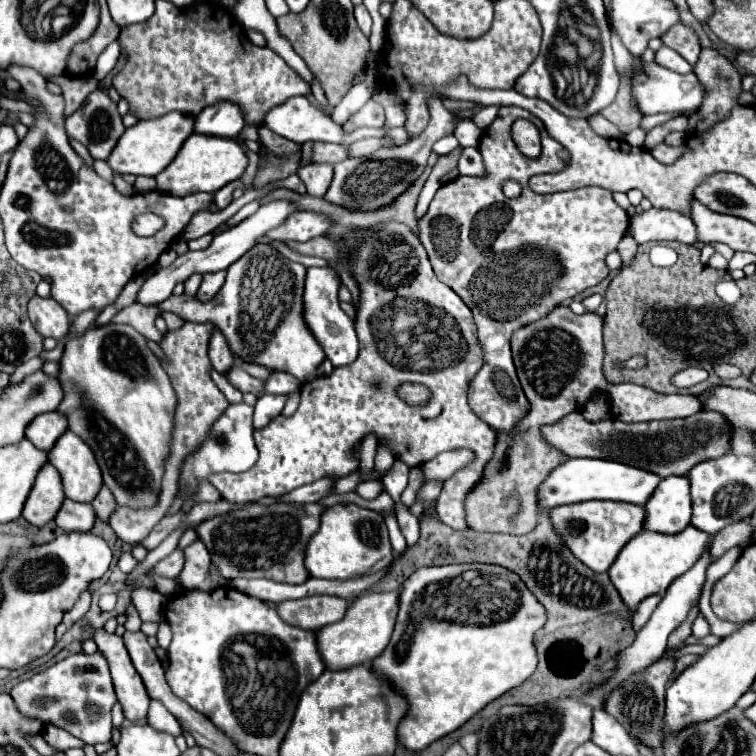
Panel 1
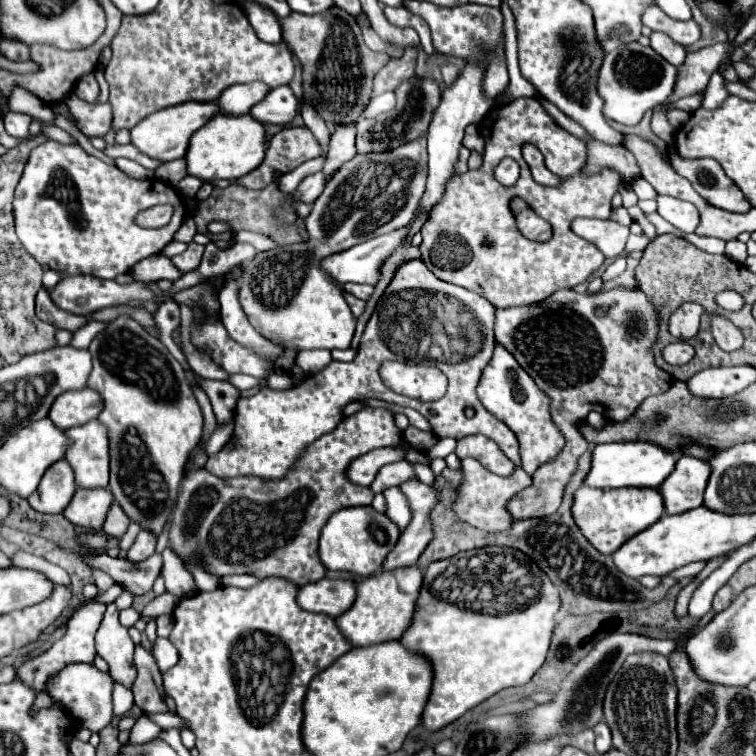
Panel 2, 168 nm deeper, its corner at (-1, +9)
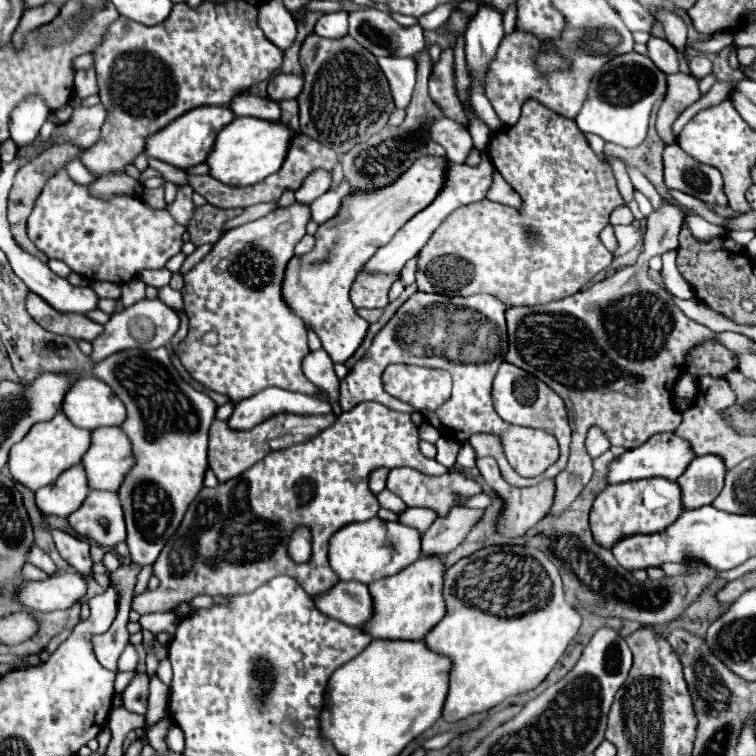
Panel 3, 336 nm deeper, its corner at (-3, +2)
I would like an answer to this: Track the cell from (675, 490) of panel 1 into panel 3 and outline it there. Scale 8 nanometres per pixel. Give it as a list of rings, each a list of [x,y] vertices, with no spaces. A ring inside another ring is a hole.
[[[708,454],[694,458],[684,474],[676,480],[682,490],[684,510],[694,510],[704,504],[712,504],[720,494],[726,476],[726,466],[720,456]]]

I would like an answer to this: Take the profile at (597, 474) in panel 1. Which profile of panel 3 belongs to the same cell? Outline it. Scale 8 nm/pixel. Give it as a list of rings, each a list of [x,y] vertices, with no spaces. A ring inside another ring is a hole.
[[[664,432],[664,434],[656,434],[652,436],[646,444],[626,450],[622,456],[614,458],[608,464],[608,484],[620,484],[620,482],[634,482],[634,480],[644,480],[644,478],[666,478],[666,480],[676,480],[686,466],[690,464],[690,460],[694,458],[692,448],[688,446],[688,442],[684,442],[682,438],[678,438],[672,432]]]

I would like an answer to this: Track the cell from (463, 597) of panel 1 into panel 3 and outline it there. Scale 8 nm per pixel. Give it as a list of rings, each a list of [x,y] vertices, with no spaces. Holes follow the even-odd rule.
[[[488,546],[462,558],[446,570],[442,594],[446,614],[424,642],[452,660],[450,690],[442,708],[446,722],[464,720],[494,708],[508,696],[534,690],[582,622],[564,600],[562,580],[552,560],[530,546]]]

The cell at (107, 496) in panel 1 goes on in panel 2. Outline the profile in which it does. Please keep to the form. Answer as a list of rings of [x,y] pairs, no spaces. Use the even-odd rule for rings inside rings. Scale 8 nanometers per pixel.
[[[114,503],[112,509],[110,509],[110,513],[108,513],[106,525],[104,525],[104,533],[110,535],[110,537],[120,539],[126,533],[128,525],[130,525],[130,519],[126,519],[124,511],[118,507],[118,503]]]

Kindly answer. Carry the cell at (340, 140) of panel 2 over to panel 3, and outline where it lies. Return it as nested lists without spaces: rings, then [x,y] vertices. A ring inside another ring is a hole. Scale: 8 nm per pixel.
[[[344,178],[336,188],[330,188],[328,192],[324,192],[320,198],[316,198],[310,208],[312,208],[312,220],[316,220],[318,224],[326,222],[328,218],[332,218],[332,214],[336,214],[336,210],[340,208],[342,198],[350,192],[348,188],[348,180]]]

